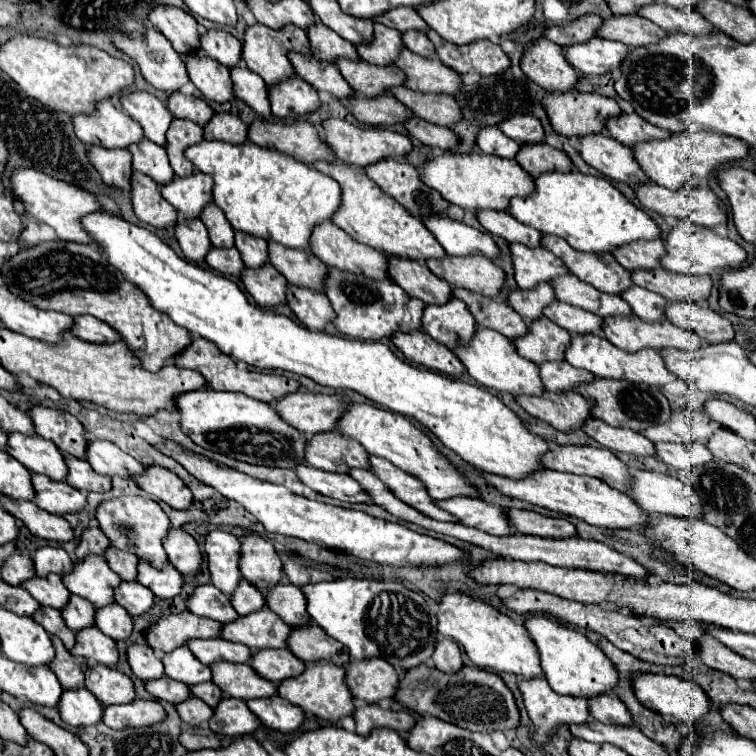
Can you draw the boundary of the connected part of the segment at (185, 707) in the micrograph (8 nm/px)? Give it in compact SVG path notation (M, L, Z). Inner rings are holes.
M192 696L182 704L176 704L176 710L180 714L180 718L190 724L190 726L200 726L200 724L208 724L208 720L214 716L214 710L204 704L200 698Z

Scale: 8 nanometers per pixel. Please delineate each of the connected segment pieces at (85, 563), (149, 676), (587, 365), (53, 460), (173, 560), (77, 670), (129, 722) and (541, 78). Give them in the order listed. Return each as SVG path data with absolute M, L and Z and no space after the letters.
M96 554L78 560L74 564L74 570L70 574L64 574L62 580L72 594L90 600L96 608L114 602L112 596L116 584L122 582L120 576L116 576L116 572L110 570L104 556L96 556Z
M132 644L128 648L128 662L132 666L134 676L140 678L140 680L144 680L144 682L156 680L156 678L162 678L164 676L162 660L156 658L156 654L154 654L152 648Z
M576 334L576 336L572 336L572 344L566 350L566 362L570 362L574 368L584 368L584 370L592 372L598 378L630 380L630 382L648 384L648 386L656 386L656 388L662 388L668 382L676 380L676 376L672 376L668 372L668 368L664 368L664 358L660 356L660 352L640 350L640 352L630 354L630 352L624 352L624 350L616 348L614 344L610 344L602 336L594 336L594 334L584 334L584 336Z
M14 432L8 438L6 452L34 474L44 474L52 480L66 480L68 476L68 466L64 464L64 454L60 448L40 436L30 438Z
M170 530L164 538L164 550L168 554L168 560L178 572L184 576L198 576L204 556L200 554L198 542L184 530Z
M52 636L52 644L56 648L56 658L50 662L50 670L56 672L62 688L64 690L82 688L84 686L84 668L88 664L88 660L72 656L68 652L68 648L62 644L62 640L56 636Z
M136 698L130 704L120 706L106 706L104 708L104 724L112 730L120 728L140 728L152 726L164 720L164 708L158 700L140 700Z
M540 38L526 48L522 56L522 68L532 82L540 84L548 92L576 90L580 82L580 74L564 56L564 48L548 38Z

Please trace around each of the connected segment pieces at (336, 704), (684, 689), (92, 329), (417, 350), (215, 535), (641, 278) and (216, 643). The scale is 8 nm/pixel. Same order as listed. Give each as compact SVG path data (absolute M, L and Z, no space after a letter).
M332 662L306 664L306 670L300 676L280 682L278 692L284 700L300 706L304 712L310 712L332 724L336 724L344 716L352 716L356 710L352 702L352 692L348 690L348 684L346 684L346 670Z
M636 674L632 678L632 684L634 684L634 692L636 692L638 700L646 708L662 714L664 718L674 718L674 720L680 720L680 722L694 722L694 720L702 722L710 714L710 698L708 698L708 694L700 686L696 686L696 684L688 682L688 680L682 680L678 676Z
M76 316L74 326L70 328L70 334L74 334L80 340L86 342L116 342L120 340L118 332L108 328L108 324L96 320L94 316Z
M396 332L392 336L392 342L410 362L424 366L426 370L434 370L452 378L460 378L466 372L464 364L444 344L438 344L426 332Z
M212 530L206 536L206 558L208 570L212 574L212 584L224 592L232 594L236 584L240 584L240 540L222 530Z
M664 268L650 272L632 272L634 284L664 296L668 302L706 302L712 290L710 276L672 274Z
M212 638L212 640L190 640L188 648L192 650L192 654L206 666L214 664L214 662L236 662L236 664L244 664L250 662L252 658L252 650L246 648L244 644L238 642L228 642L224 638Z

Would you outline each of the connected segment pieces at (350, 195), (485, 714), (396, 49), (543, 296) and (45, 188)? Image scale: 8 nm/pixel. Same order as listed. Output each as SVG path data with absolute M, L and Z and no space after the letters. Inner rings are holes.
M316 162L316 170L332 176L340 188L342 188L342 206L332 218L336 226L340 226L344 232L348 232L356 242L366 244L386 256L396 256L396 258L408 258L408 260L418 260L426 262L430 258L446 258L444 248L440 242L432 236L432 232L426 230L424 222L420 218L410 216L394 198L384 194L376 182L372 182L366 174L360 174L354 166L348 166L344 162Z
M420 664L418 668L408 670L400 680L396 700L420 716L436 716L444 722L474 732L510 730L520 724L520 710L504 680L494 672L470 666L464 666L456 674L444 674L432 666Z
M374 24L374 42L358 46L358 54L364 62L374 66L390 66L404 50L402 34L384 24Z
M538 284L534 290L516 290L516 292L510 292L508 296L512 308L528 322L534 322L538 318L544 316L544 308L548 308L550 304L556 302L556 296L554 296L554 288L550 284Z
M16 168L10 182L12 182L12 192L22 202L24 210L30 216L34 216L36 220L50 224L56 230L60 240L78 240L78 242L92 244L88 234L80 226L80 218L84 214L94 212L94 210L100 208L100 204L96 202L96 198L92 194L88 194L86 190L76 188L72 184L66 184L62 180L56 180L56 178L52 178L44 172L30 170L30 168Z

